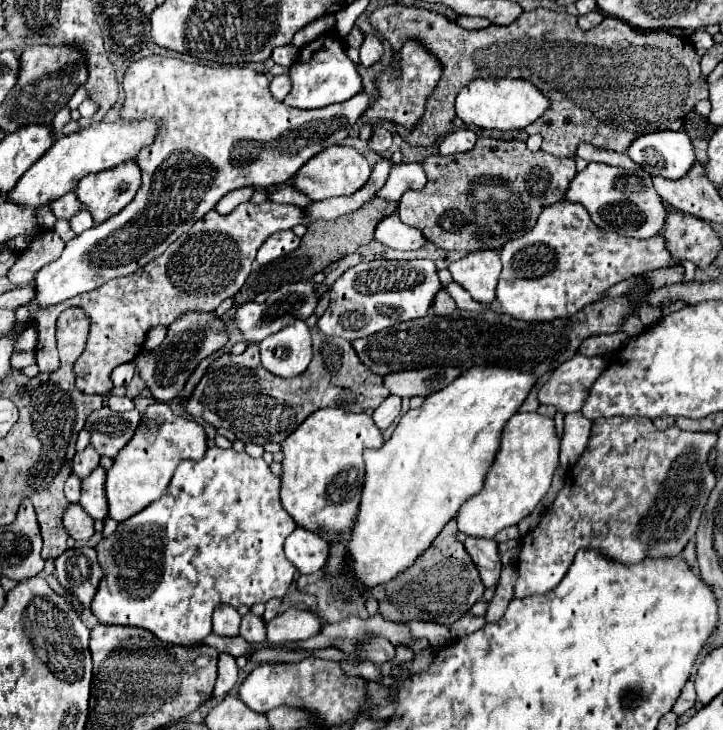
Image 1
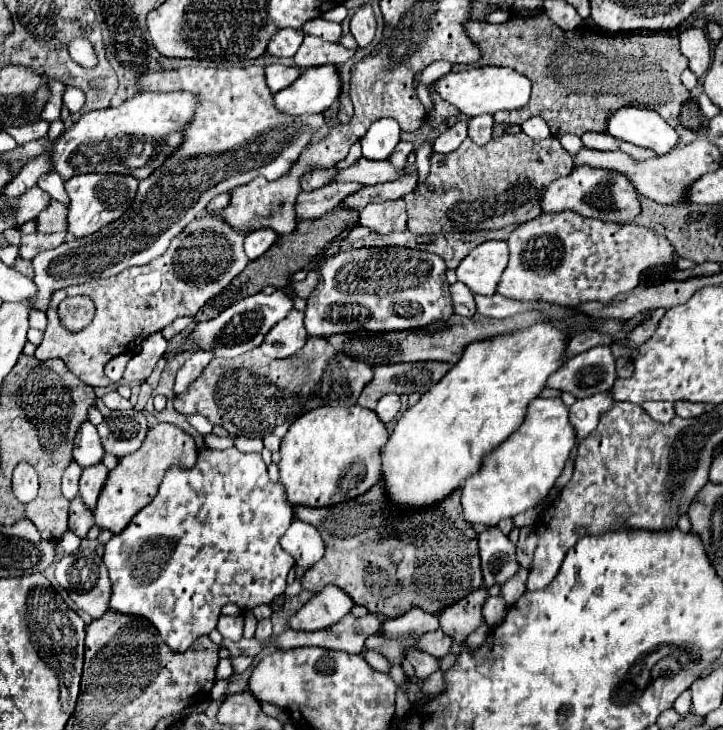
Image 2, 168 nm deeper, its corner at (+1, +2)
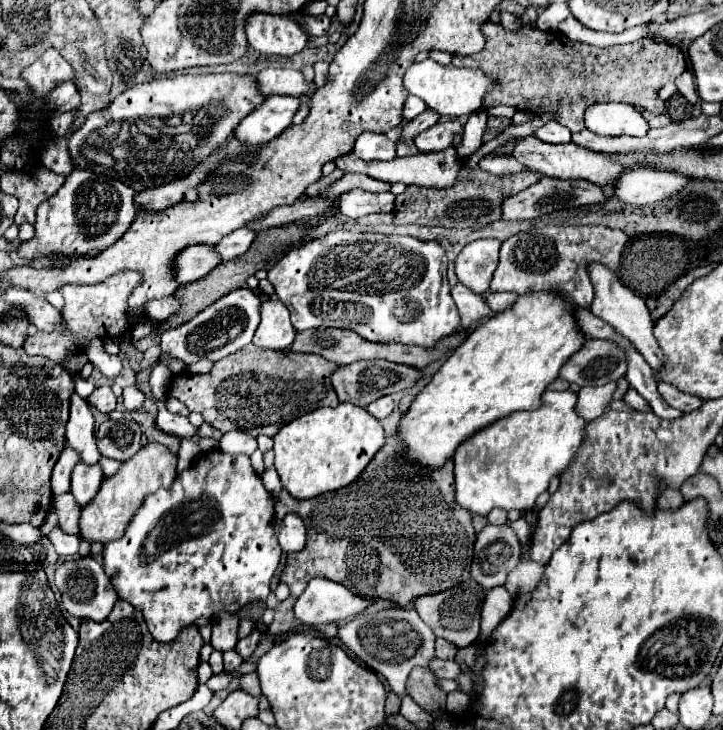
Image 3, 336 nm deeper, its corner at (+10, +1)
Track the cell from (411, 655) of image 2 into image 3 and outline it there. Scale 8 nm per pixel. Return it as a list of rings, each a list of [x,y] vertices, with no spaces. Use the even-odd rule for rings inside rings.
[[[433,659],[433,663],[429,665],[429,669],[433,669],[433,673],[441,679],[457,679],[461,675],[461,667],[455,661],[441,661],[441,659]]]

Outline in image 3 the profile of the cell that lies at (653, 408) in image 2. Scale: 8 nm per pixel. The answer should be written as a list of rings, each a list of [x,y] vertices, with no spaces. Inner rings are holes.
[[[629,389],[629,391],[623,395],[623,401],[625,401],[629,407],[637,409],[637,411],[651,411],[651,405],[649,405],[635,389]]]

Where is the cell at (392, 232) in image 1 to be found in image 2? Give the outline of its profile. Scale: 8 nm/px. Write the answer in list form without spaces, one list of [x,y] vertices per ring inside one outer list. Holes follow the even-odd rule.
[[[404,200],[368,204],[366,208],[360,210],[360,224],[372,228],[380,236],[406,230],[406,220],[408,214],[406,214]]]

